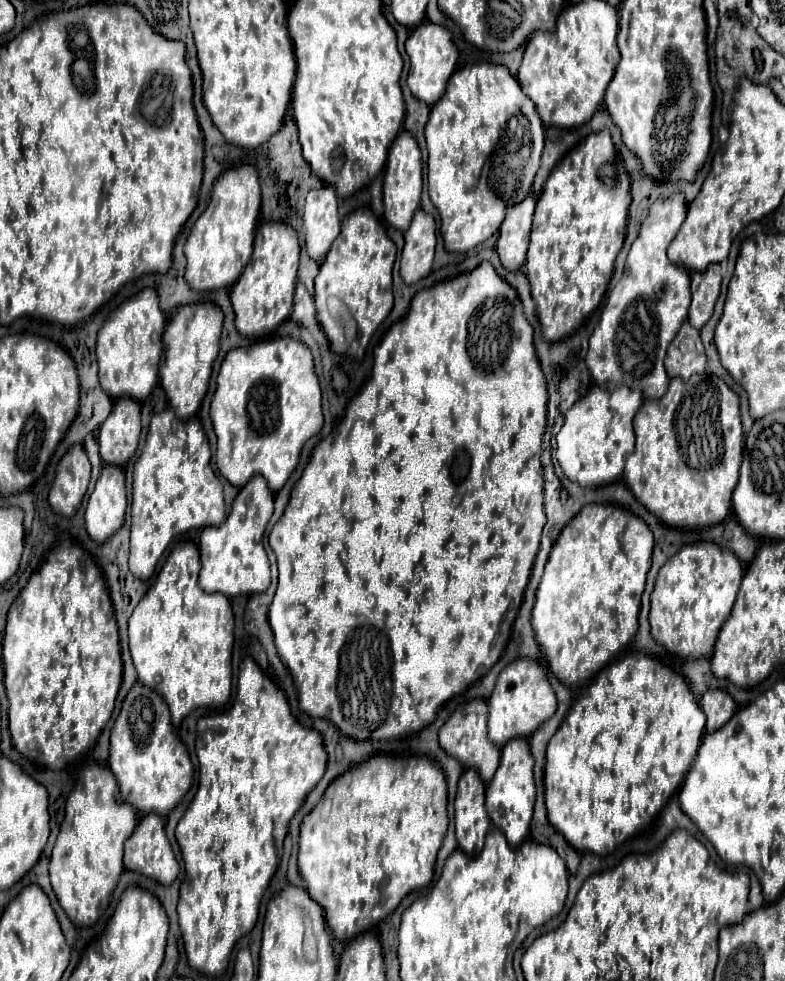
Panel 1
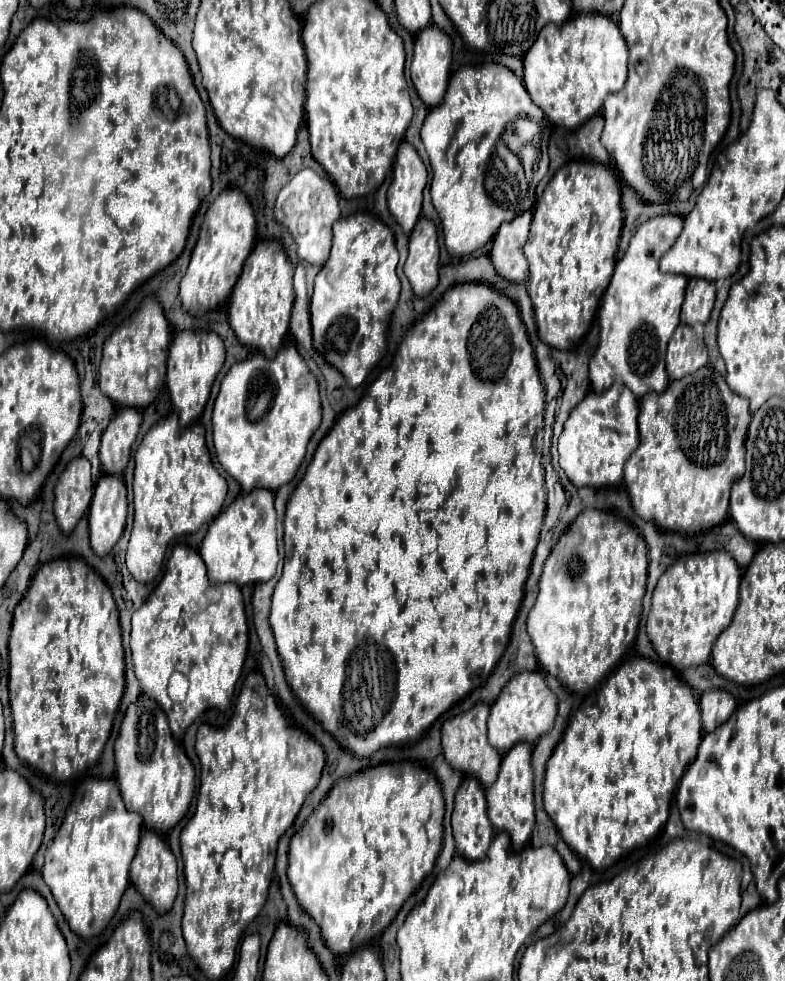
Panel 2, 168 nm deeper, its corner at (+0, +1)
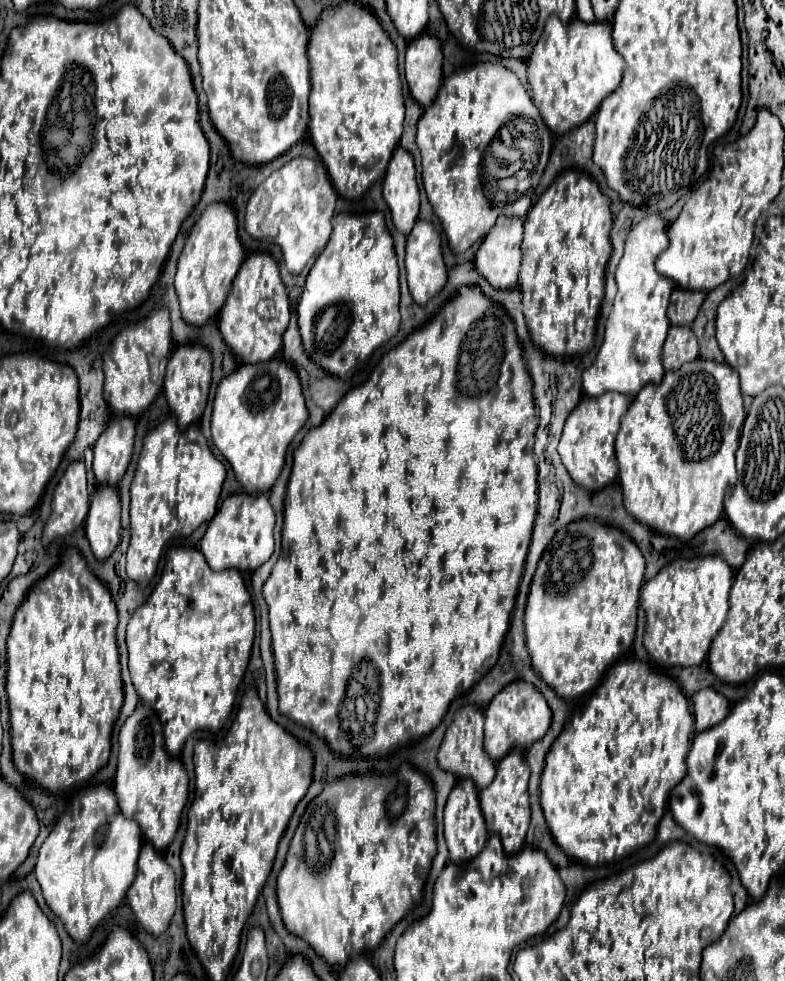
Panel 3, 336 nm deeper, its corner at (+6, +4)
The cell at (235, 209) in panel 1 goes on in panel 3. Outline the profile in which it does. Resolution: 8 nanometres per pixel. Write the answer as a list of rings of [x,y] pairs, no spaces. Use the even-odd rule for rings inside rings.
[[[224,202],[210,204],[190,230],[186,246],[178,258],[174,288],[178,294],[184,322],[202,326],[220,312],[242,260],[244,260],[244,248],[238,236],[238,218],[234,208]]]

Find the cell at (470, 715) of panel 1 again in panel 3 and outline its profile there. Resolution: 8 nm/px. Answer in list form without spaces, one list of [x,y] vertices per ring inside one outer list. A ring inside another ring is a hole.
[[[472,704],[456,710],[454,720],[452,720],[450,728],[446,730],[444,742],[438,750],[438,766],[460,778],[470,778],[478,788],[486,788],[486,784],[490,784],[490,780],[494,780],[496,764],[484,752],[482,736],[484,736],[484,712]]]

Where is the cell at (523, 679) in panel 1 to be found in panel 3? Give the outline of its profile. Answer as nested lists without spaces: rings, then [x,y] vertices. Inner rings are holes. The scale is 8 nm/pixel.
[[[514,680],[500,694],[496,694],[492,698],[488,708],[484,710],[484,716],[486,716],[484,750],[488,752],[488,756],[492,760],[500,760],[502,756],[506,756],[506,752],[510,748],[526,750],[526,748],[530,748],[530,744],[540,740],[550,726],[552,712],[536,686],[532,686],[524,680]]]

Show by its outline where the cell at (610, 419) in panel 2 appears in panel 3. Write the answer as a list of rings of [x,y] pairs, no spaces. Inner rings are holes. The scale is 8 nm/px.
[[[606,392],[598,398],[584,396],[580,404],[570,412],[564,432],[558,444],[558,454],[572,480],[588,492],[608,486],[618,476],[618,464],[614,460],[614,440],[620,430],[620,418],[628,408],[628,398],[618,392]]]

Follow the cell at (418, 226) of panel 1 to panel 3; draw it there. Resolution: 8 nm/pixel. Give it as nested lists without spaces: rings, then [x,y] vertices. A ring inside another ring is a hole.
[[[418,220],[406,242],[408,286],[416,304],[426,304],[442,284],[446,284],[446,266],[442,260],[440,234],[430,222]]]

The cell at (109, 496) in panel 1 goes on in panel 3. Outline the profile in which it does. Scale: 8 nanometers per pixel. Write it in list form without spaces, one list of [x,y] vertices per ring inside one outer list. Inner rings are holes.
[[[98,486],[90,500],[86,538],[98,560],[108,558],[120,542],[120,496],[116,488]]]

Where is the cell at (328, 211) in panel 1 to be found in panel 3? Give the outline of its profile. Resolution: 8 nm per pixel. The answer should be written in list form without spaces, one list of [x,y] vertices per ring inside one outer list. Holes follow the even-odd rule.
[[[296,158],[274,172],[258,186],[246,208],[246,230],[254,238],[268,238],[276,242],[292,274],[302,272],[308,260],[316,258],[330,240],[330,220],[334,216],[336,192],[330,184],[328,172],[322,162]]]

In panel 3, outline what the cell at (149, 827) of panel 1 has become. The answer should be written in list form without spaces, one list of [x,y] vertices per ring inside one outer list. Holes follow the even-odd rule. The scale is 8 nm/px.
[[[142,844],[140,848],[140,856],[138,856],[138,870],[136,870],[136,878],[126,894],[126,902],[130,904],[138,924],[152,936],[160,936],[176,910],[176,878],[174,878],[174,870],[168,866],[166,858],[162,852],[158,852],[152,844]]]

